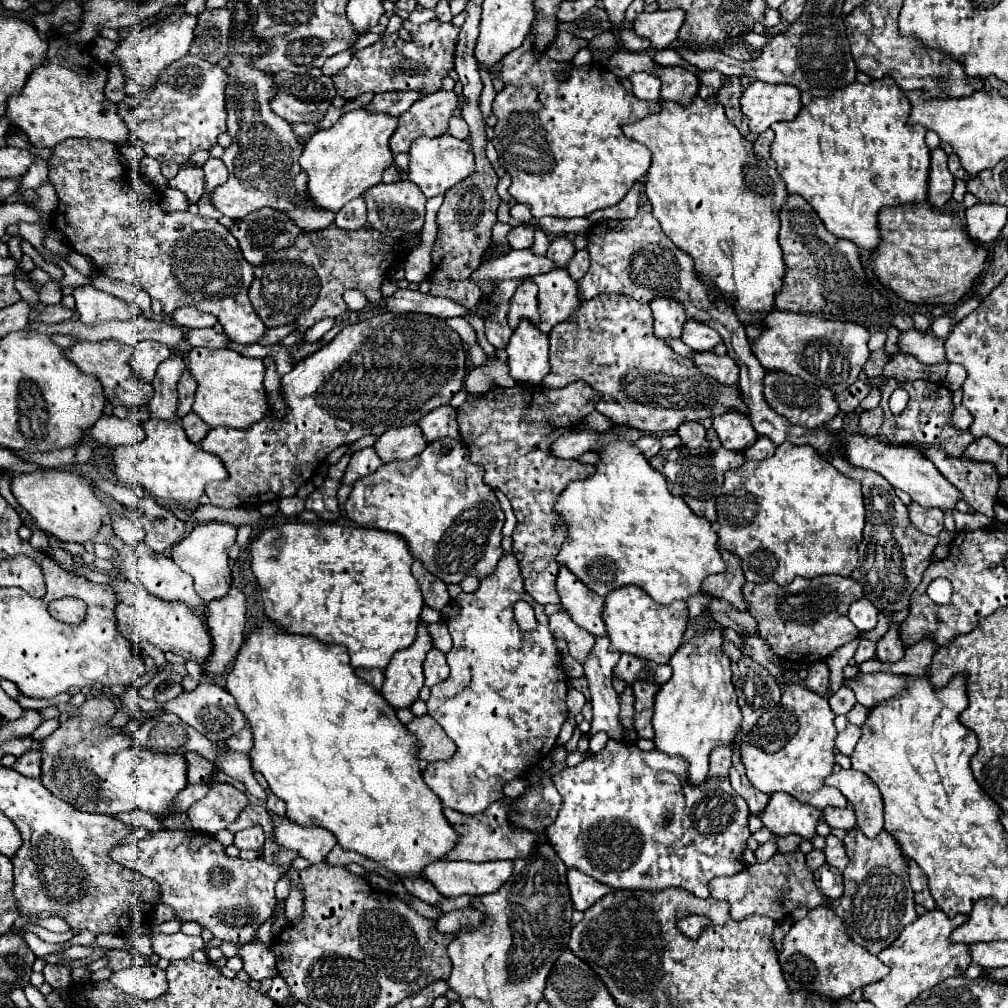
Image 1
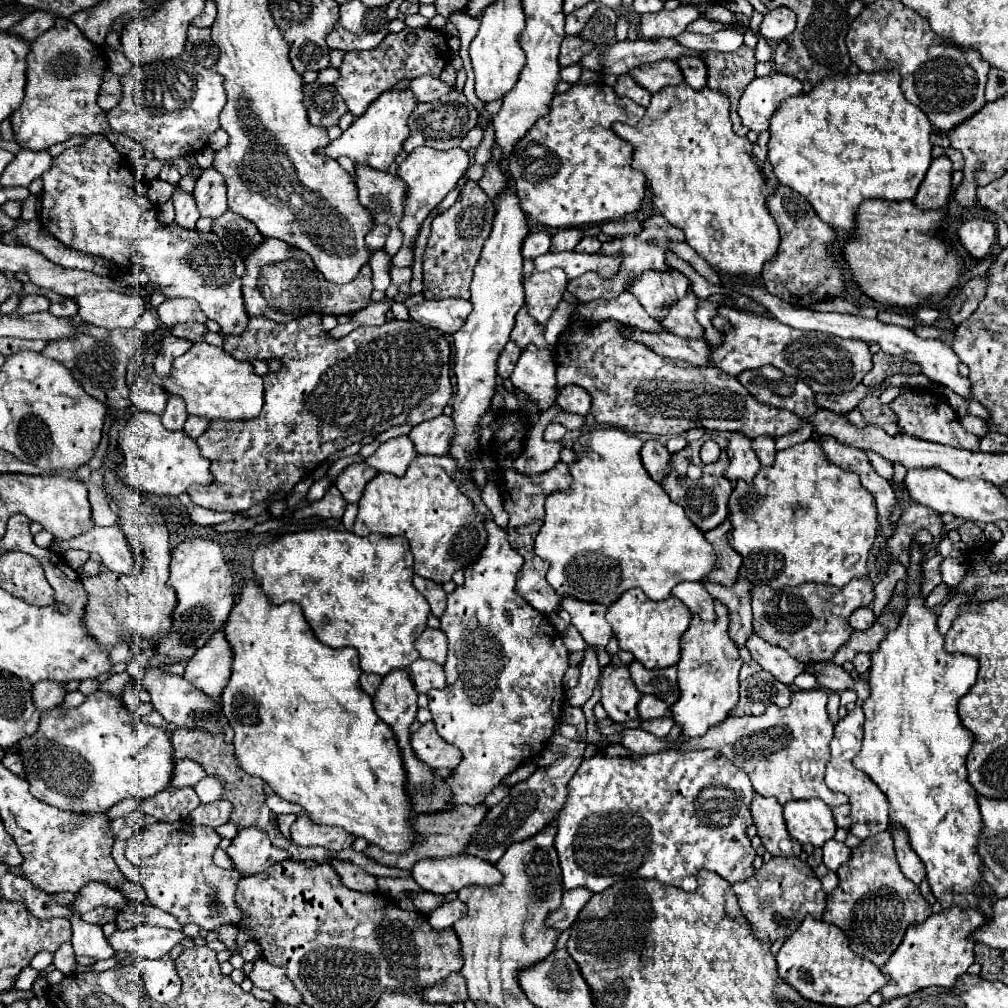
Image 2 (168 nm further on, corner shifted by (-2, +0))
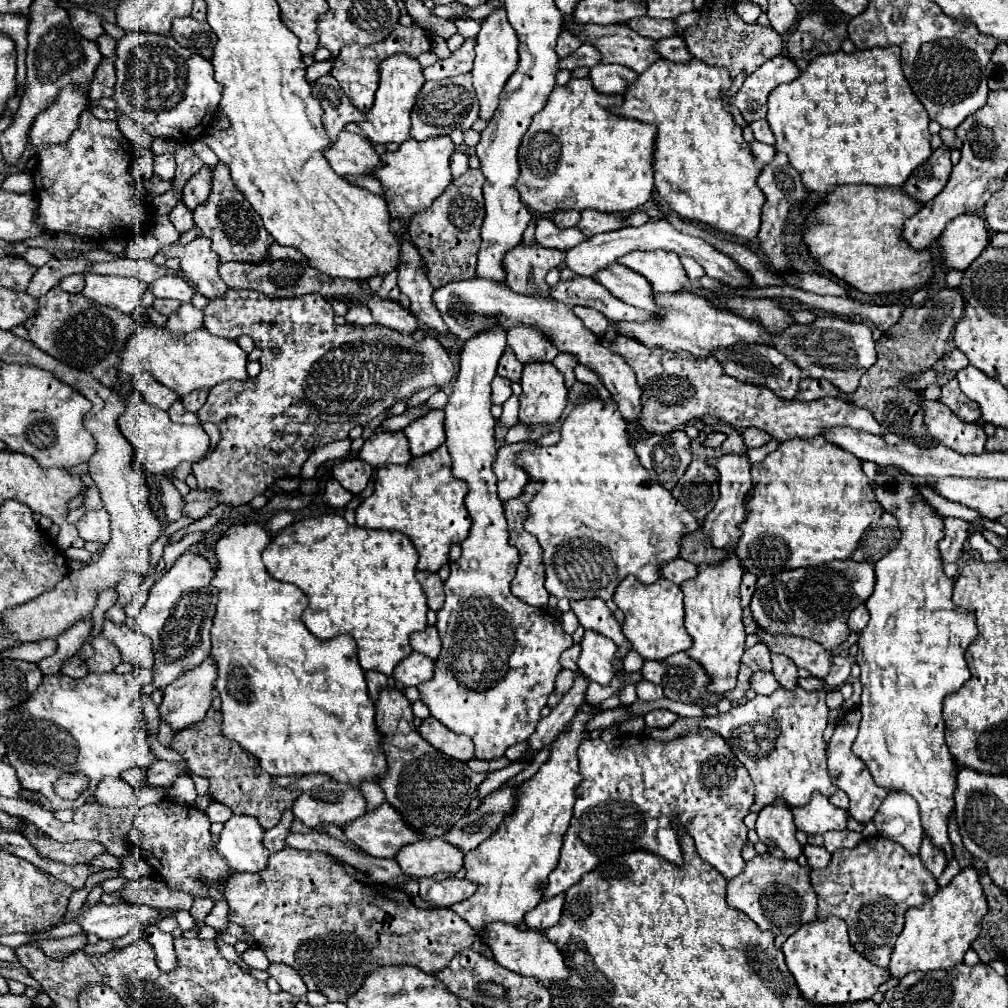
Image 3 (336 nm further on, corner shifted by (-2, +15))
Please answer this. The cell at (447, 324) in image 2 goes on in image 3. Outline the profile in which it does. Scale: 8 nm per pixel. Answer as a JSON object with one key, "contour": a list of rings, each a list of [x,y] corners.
{"contour":[[[477,278],[451,282],[443,288],[437,288],[433,292],[433,304],[437,306],[443,322],[449,326],[449,332],[459,336],[461,340],[467,340],[467,336],[473,336],[475,332],[483,330],[489,324],[487,316],[497,316],[497,322],[503,328],[529,324],[529,326],[537,326],[537,328],[541,326],[543,330],[547,330],[551,340],[555,340],[555,344],[561,352],[571,352],[573,356],[577,356],[577,360],[581,364],[593,368],[601,376],[605,388],[611,392],[615,404],[619,406],[619,412],[629,422],[629,432],[631,432],[631,438],[635,440],[635,436],[637,436],[635,422],[637,422],[637,414],[641,408],[641,402],[639,402],[641,392],[635,382],[635,374],[623,360],[619,360],[617,354],[613,354],[611,350],[605,350],[599,344],[599,338],[583,326],[583,322],[573,314],[573,310],[569,306],[555,302],[553,298],[527,300],[525,296],[511,292],[507,288],[507,284],[495,284],[493,280],[477,280]]]}

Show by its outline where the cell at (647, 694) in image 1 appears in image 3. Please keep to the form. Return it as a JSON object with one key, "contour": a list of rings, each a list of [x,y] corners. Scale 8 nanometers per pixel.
{"contour":[[[641,680],[641,682],[637,684],[637,696],[639,696],[639,700],[643,700],[643,702],[653,702],[653,700],[663,698],[663,688],[659,688],[657,684],[653,684],[653,682],[649,682],[649,680]]]}

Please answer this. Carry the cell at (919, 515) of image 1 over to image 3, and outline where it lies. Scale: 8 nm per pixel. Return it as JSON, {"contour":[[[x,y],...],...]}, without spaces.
{"contour":[[[883,512],[883,516],[869,526],[869,530],[861,538],[861,548],[853,552],[853,560],[865,560],[875,564],[879,558],[889,554],[901,540],[901,530],[897,518],[891,512]]]}

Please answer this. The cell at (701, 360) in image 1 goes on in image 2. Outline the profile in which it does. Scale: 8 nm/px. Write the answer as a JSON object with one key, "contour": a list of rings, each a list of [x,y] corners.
{"contour":[[[625,327],[623,335],[627,335],[629,339],[635,339],[647,347],[653,347],[655,353],[669,357],[669,359],[681,359],[681,361],[687,361],[697,367],[709,363],[707,355],[711,353],[711,349],[703,339],[683,339],[683,337],[671,335],[669,331],[649,333],[649,331],[641,331],[637,327]]]}

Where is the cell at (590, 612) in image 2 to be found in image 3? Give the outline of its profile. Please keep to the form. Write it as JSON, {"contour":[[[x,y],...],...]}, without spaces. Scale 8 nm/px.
{"contour":[[[591,598],[591,600],[571,600],[571,610],[577,614],[579,624],[585,630],[595,630],[619,644],[619,664],[621,658],[627,654],[631,648],[627,638],[621,632],[619,622],[613,618],[613,612],[609,612],[607,604],[601,598]]]}

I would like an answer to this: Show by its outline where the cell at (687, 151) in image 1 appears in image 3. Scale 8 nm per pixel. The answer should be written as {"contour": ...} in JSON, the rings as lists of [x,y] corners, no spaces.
{"contour":[[[693,58],[687,64],[675,64],[671,60],[657,60],[639,74],[639,80],[625,92],[625,102],[621,106],[609,108],[613,114],[623,118],[633,118],[647,122],[657,128],[653,146],[653,174],[657,194],[685,220],[703,222],[721,234],[731,234],[743,242],[753,242],[761,226],[761,210],[767,202],[765,194],[759,192],[757,176],[775,156],[775,148],[761,142],[745,142],[741,126],[735,124],[733,116],[723,110],[723,94],[731,88],[733,80],[727,70],[707,66]]]}

